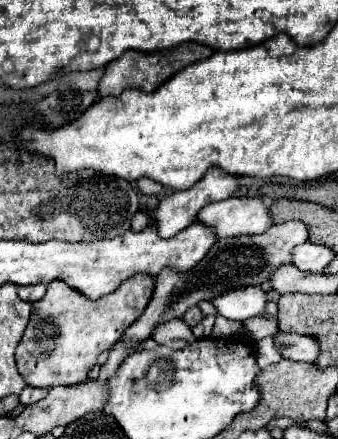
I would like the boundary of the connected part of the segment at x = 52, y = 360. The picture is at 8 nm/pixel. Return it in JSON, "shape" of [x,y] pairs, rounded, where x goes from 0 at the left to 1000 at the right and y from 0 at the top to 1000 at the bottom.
{"shape":[[[414,624],[355,647],[343,665],[272,688],[213,665],[183,638],[142,647],[130,679],[95,692],[89,733],[47,793],[47,834],[77,879],[154,884],[254,870],[290,806],[325,797],[361,770],[367,752],[420,720],[450,679],[450,656],[456,633]]]}

